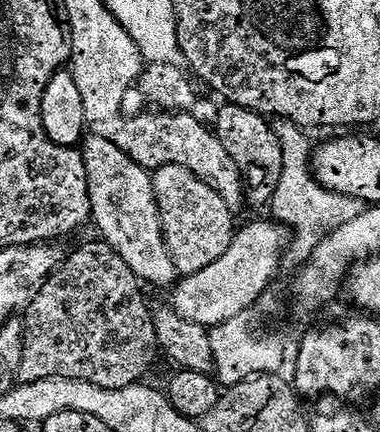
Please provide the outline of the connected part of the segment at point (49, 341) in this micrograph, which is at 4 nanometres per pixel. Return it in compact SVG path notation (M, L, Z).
M104 241L87 243L68 254L46 280L38 286L25 311L21 365L17 376L21 383L49 377L67 377L87 381L105 389L121 389L140 382L152 370L147 347L158 348L152 308L147 308L141 280Z

